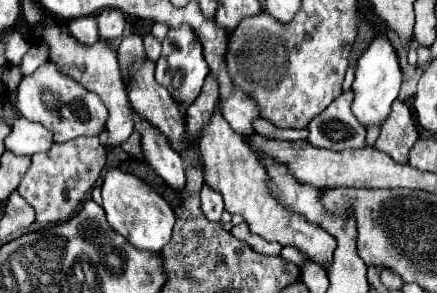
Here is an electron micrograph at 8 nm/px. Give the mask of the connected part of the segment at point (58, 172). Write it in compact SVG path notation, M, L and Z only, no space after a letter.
M96 136L76 138L64 144L52 144L50 150L34 154L26 176L22 178L18 192L36 210L36 222L42 226L54 226L70 220L80 208L86 194L98 182L106 164L106 150Z

